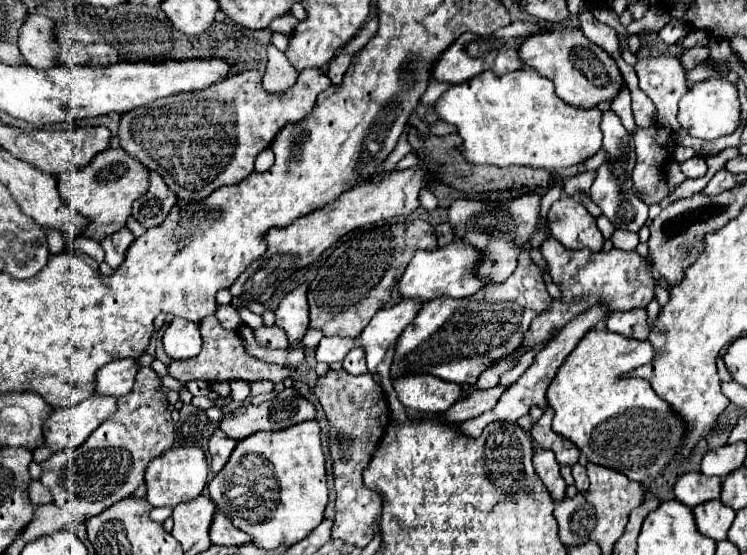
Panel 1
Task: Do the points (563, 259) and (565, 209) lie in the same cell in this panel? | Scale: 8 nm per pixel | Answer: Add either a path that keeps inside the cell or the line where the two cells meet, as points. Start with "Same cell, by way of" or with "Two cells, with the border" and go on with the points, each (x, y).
Two cells, with the border (550, 236), (552, 236), (554, 239), (557, 239), (566, 249), (569, 250), (590, 249), (590, 251), (593, 252), (603, 251)

